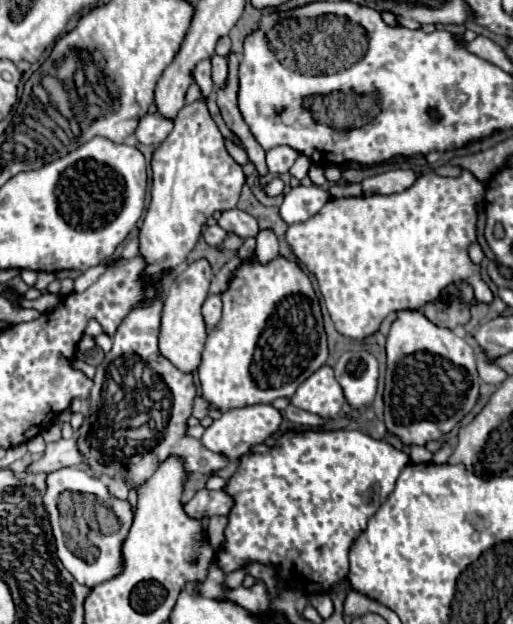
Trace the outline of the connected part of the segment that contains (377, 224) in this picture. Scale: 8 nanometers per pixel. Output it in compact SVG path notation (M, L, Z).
M462 170L460 176L456 178L442 178L442 176L436 176L434 172L424 172L416 182L414 186L410 186L408 190L400 192L400 194L374 194L374 196L360 196L360 198L332 198L324 204L324 208L314 214L308 222L302 222L302 224L292 224L288 226L286 230L286 242L292 250L292 254L296 256L296 260L308 268L310 274L314 274L318 286L320 286L320 292L324 296L324 302L326 302L326 308L328 308L328 314L336 326L336 330L346 336L346 338L352 338L352 340L366 340L368 336L376 334L380 330L380 324L382 320L390 314L390 312L400 312L400 310L418 310L422 308L424 304L428 302L434 302L440 292L450 286L450 284L460 284L460 282L468 282L472 288L474 288L474 294L478 300L490 304L492 302L492 292L488 288L488 284L482 280L482 274L480 274L480 266L474 264L468 256L468 246L472 242L476 242L476 220L478 220L478 212L476 212L476 206L484 200L484 184L468 170Z

